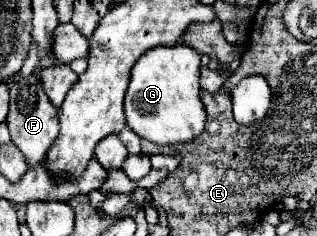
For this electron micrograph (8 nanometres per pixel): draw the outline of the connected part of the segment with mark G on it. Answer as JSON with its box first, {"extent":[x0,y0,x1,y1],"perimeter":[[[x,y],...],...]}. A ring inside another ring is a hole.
{"extent":[125,45,205,145],"perimeter":[[[187,45],[173,47],[155,47],[143,53],[131,69],[131,81],[125,93],[125,121],[127,125],[143,139],[169,145],[169,143],[185,143],[203,133],[205,125],[205,109],[199,99],[199,53]]]}

